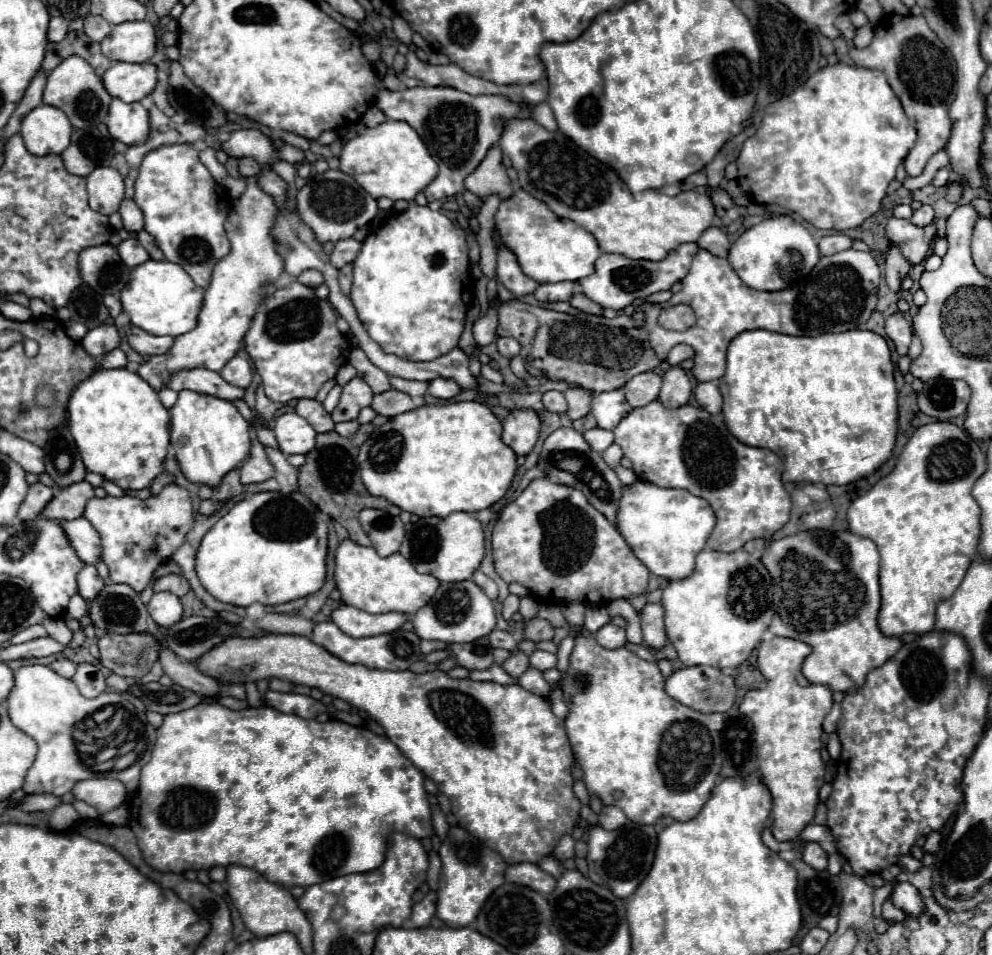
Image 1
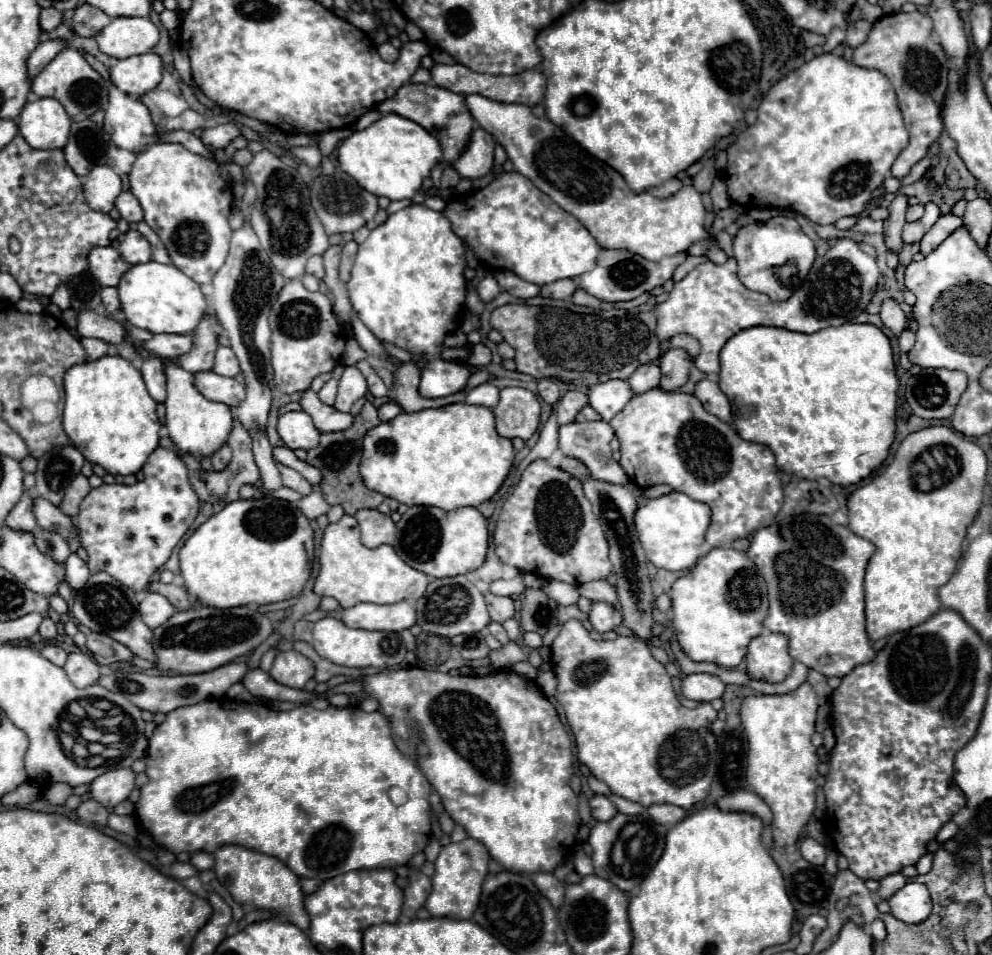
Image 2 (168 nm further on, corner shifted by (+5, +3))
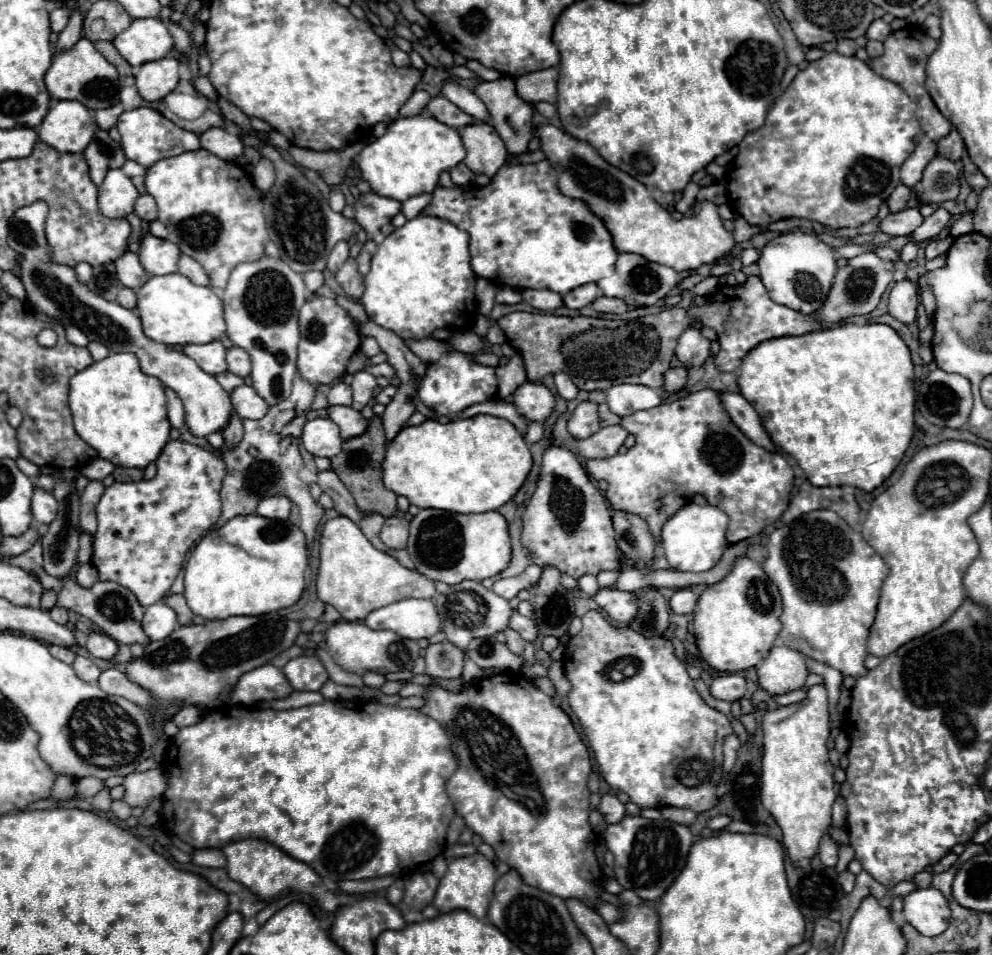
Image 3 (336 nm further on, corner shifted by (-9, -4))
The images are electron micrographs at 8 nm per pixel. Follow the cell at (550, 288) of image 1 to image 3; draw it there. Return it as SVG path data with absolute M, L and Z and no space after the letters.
M583 284L583 286L567 292L563 296L563 302L565 302L567 308L579 310L583 306L589 306L597 296L599 296L599 286L597 284Z

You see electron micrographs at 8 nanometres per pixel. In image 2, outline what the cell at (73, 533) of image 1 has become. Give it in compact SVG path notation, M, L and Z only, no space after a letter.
M37 497L33 509L35 509L35 517L37 517L39 527L59 533L69 543L69 549L73 553L81 547L81 539L79 539L73 519L69 515L65 515L59 507L55 507L51 501L45 501L43 497Z

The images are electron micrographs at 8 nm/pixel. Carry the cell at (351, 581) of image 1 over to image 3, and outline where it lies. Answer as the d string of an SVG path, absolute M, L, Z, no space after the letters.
M345 516L331 518L323 524L319 538L319 570L317 570L317 596L321 602L331 604L337 612L349 620L365 620L369 612L405 598L431 598L435 594L435 582L427 580L401 566L393 556L373 548L361 528Z

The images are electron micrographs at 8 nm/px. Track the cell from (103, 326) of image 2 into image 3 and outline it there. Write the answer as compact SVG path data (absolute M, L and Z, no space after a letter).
M41 200L19 208L11 222L9 222L9 236L7 244L13 248L19 256L23 256L17 262L17 268L21 270L19 280L25 286L27 302L41 314L47 314L55 318L63 326L77 326L89 340L97 340L109 348L109 352L131 352L139 358L141 370L145 374L151 374L159 378L165 386L175 390L185 406L185 424L195 436L207 436L211 432L217 432L225 428L231 416L231 400L229 394L219 386L215 376L203 372L195 360L185 356L179 350L173 350L171 346L157 344L151 338L147 338L141 330L141 320L133 310L123 308L117 302L109 302L97 292L93 292L87 284L77 280L75 268L63 266L51 260L51 250L45 238L45 218L47 218L47 204Z

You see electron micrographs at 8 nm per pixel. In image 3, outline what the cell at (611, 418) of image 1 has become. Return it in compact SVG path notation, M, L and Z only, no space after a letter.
M617 384L607 392L607 406L617 416L627 416L637 410L655 408L661 404L661 396L657 390L639 386L639 384Z

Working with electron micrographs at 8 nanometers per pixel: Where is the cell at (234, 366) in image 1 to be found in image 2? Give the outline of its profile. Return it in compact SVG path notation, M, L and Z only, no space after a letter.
M219 347L219 349L217 349L213 371L215 371L217 375L223 375L223 377L237 377L237 375L241 373L239 359L237 359L237 355L233 353L231 347Z

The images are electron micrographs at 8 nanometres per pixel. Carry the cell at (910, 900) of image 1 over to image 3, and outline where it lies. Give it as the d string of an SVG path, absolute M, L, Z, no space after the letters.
M917 888L905 896L905 920L923 936L939 936L947 930L951 910L937 888Z

